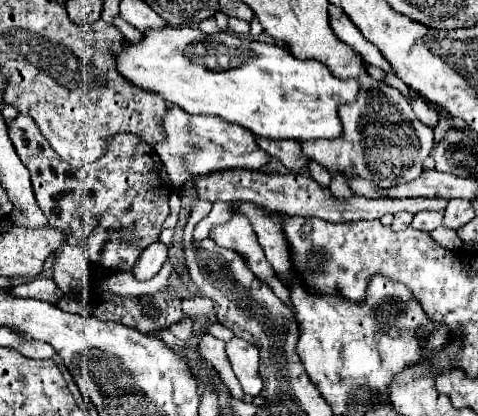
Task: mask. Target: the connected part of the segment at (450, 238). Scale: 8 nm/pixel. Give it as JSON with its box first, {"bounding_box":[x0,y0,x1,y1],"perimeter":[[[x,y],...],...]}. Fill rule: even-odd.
{"bounding_box":[430,226,462,250],"perimeter":[[[444,226],[432,230],[430,236],[432,236],[440,246],[446,246],[446,248],[450,248],[450,250],[462,248],[462,240],[456,236],[456,232],[454,232],[454,230],[448,230],[448,228],[444,228]]]}

